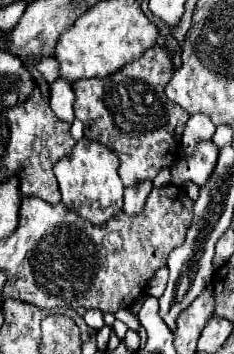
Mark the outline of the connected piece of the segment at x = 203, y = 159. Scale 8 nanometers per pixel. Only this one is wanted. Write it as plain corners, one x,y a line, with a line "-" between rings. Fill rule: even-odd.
210,140
200,142
192,156
176,162
172,170
172,184
182,186
184,182
194,182
198,186
206,184
208,176
212,174
218,160
218,146

